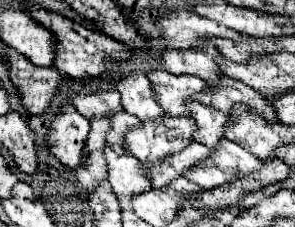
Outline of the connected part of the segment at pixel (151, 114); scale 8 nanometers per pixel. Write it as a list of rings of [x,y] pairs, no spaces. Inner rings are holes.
[[[131,72],[121,80],[113,82],[113,88],[121,94],[121,106],[129,114],[137,116],[139,120],[151,120],[151,118],[163,116],[163,112],[159,110],[159,104],[153,98],[151,84],[145,74]]]

